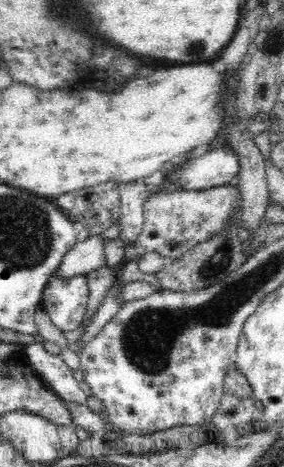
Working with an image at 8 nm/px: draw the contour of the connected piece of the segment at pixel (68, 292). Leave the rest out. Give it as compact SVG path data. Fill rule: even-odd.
M86 275L51 277L42 293L39 310L47 312L56 328L64 332L79 327L91 293Z

